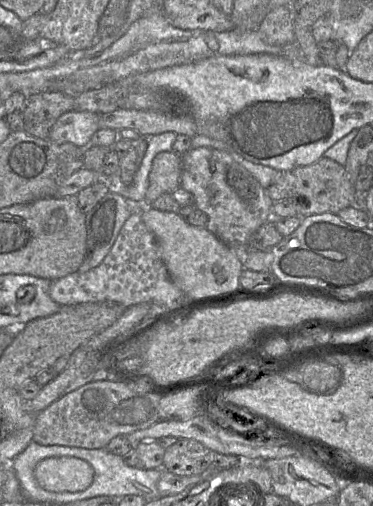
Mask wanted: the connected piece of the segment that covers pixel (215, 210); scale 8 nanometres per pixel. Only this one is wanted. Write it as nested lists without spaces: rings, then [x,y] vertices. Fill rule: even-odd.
[[[199,147],[188,150],[181,159],[180,187],[193,195],[194,205],[208,217],[206,229],[222,242],[248,244],[254,232],[273,219],[274,201],[266,189],[228,153]]]

